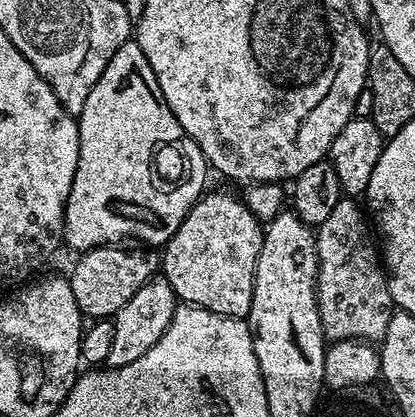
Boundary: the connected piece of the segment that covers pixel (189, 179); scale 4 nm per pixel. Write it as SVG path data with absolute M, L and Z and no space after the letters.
M129 40L125 44L121 44L121 48L117 48L117 52L113 52L113 60L109 60L105 72L101 72L101 80L97 80L97 84L93 84L93 92L89 92L89 100L85 100L85 108L77 116L77 121L79 123L79 155L77 156L77 172L73 176L73 188L69 188L69 200L63 217L65 246L75 250L74 252L82 252L98 246L114 246L122 243L124 241L122 238L136 238L139 241L136 243L159 248L170 240L173 232L184 229L188 212L195 207L195 203L204 193L203 185L207 182L209 167L201 148L188 136L185 128L181 128L181 124L177 120L177 116L173 116L169 104L165 104L165 96L157 84L157 76L153 76L153 68L149 68L149 60L145 60L145 52L141 52L138 42Z

